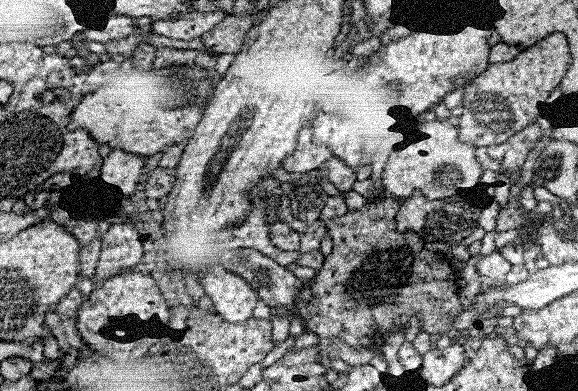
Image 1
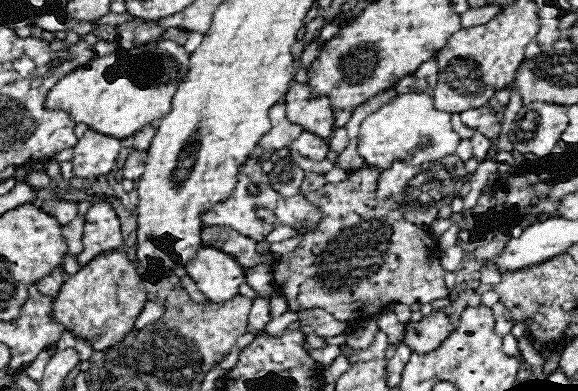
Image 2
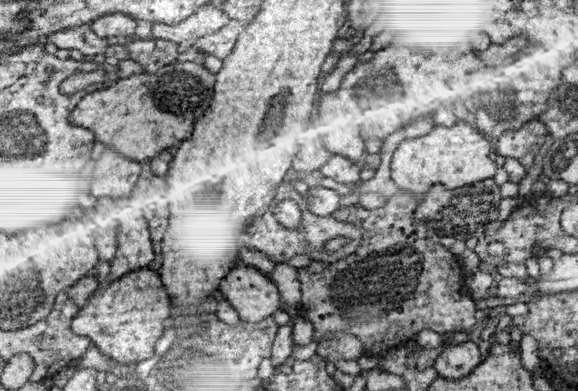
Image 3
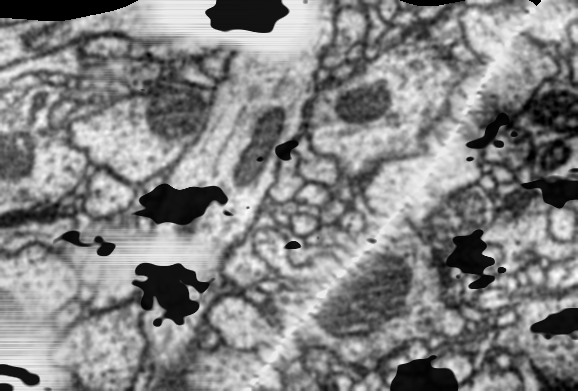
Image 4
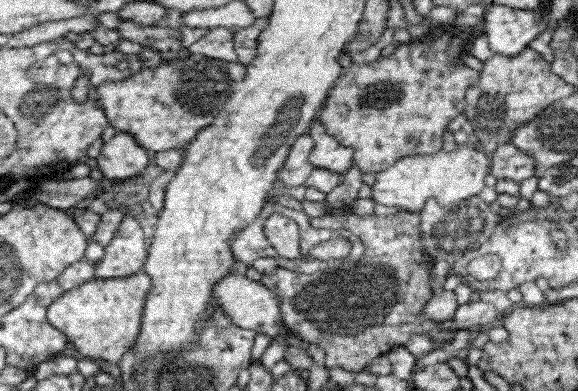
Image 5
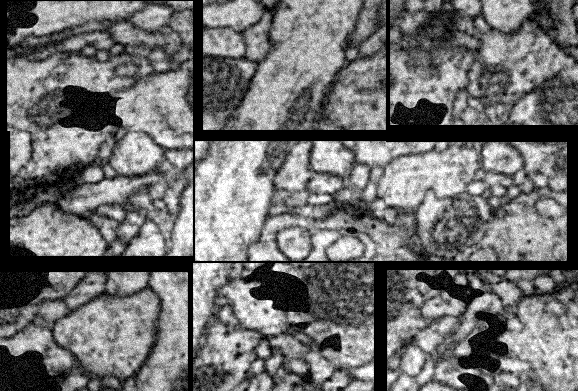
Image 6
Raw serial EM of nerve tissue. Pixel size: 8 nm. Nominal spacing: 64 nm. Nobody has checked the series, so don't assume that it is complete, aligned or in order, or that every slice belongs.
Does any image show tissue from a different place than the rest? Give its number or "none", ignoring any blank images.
none

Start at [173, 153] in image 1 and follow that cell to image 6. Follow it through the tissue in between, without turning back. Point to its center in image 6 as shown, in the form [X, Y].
[182, 159]

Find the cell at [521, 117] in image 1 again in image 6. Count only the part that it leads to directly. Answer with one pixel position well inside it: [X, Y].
[509, 65]

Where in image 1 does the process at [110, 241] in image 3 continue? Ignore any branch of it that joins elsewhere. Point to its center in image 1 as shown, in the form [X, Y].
[90, 255]

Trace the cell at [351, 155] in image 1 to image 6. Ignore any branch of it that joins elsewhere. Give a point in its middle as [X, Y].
[329, 156]

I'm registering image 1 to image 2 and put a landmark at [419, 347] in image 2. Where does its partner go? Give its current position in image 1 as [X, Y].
[436, 378]

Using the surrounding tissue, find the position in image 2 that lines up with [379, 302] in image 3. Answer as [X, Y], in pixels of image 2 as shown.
[351, 278]

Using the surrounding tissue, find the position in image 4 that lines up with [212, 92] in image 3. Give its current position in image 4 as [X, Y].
[202, 113]

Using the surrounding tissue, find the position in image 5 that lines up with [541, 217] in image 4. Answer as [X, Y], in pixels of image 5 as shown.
[539, 235]

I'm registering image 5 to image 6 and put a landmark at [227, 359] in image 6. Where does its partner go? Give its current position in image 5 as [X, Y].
[224, 358]

